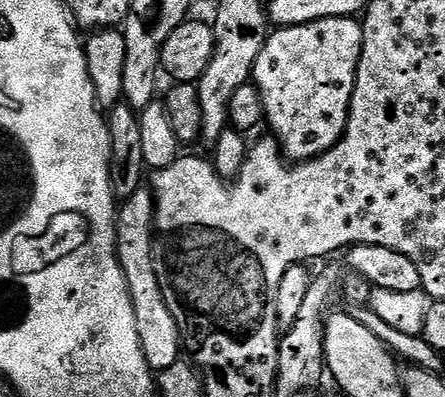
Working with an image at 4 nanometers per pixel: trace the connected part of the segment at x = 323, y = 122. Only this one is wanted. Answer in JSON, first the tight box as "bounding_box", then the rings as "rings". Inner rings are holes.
{"bounding_box":[251,16,364,162],"rings":[[[350,16],[322,18],[302,26],[277,27],[262,46],[252,70],[251,83],[260,92],[264,107],[264,120],[269,124],[271,135],[280,144],[280,151],[289,161],[303,162],[329,152],[348,125],[348,111],[352,91],[356,88],[356,67],[360,61],[364,29],[359,19]]]}

